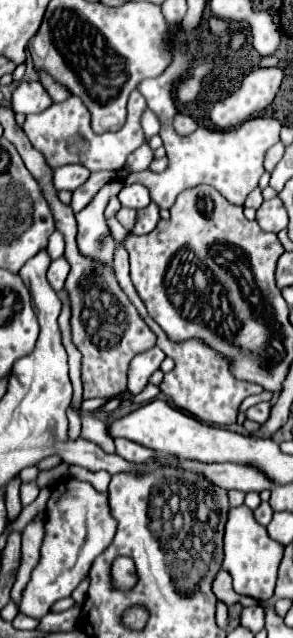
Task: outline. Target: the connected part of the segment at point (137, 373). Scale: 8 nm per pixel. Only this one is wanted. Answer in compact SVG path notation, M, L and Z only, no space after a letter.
M153 346L151 350L137 354L137 358L133 358L131 368L129 368L129 392L131 394L139 394L143 390L143 386L149 382L149 376L159 370L159 364L165 360L165 352L157 346Z

